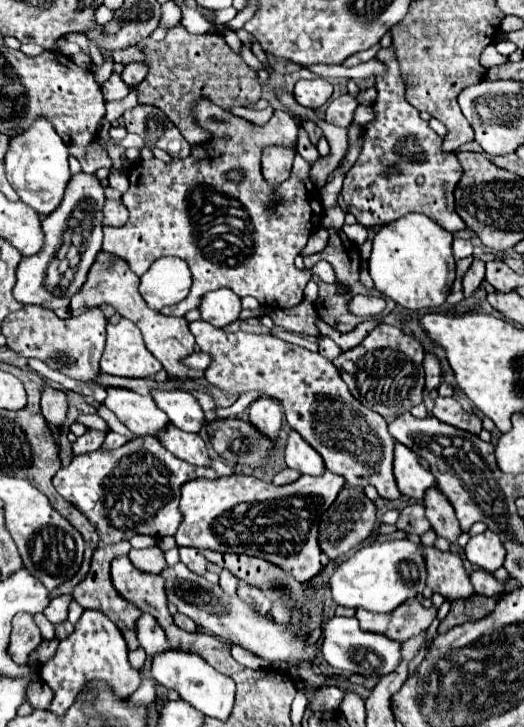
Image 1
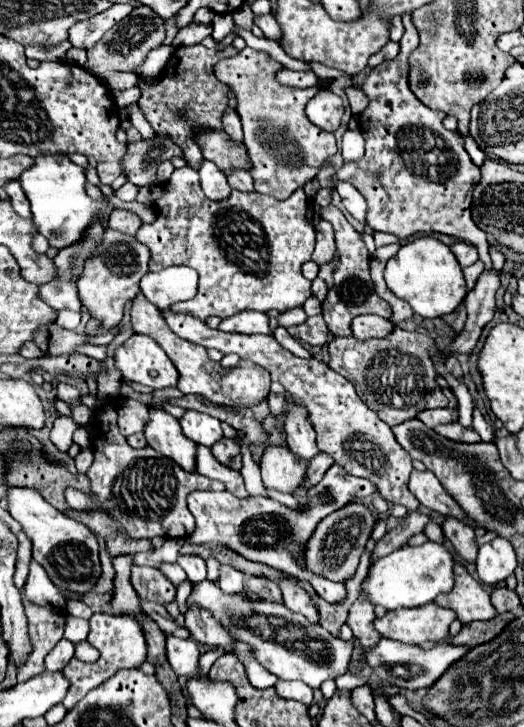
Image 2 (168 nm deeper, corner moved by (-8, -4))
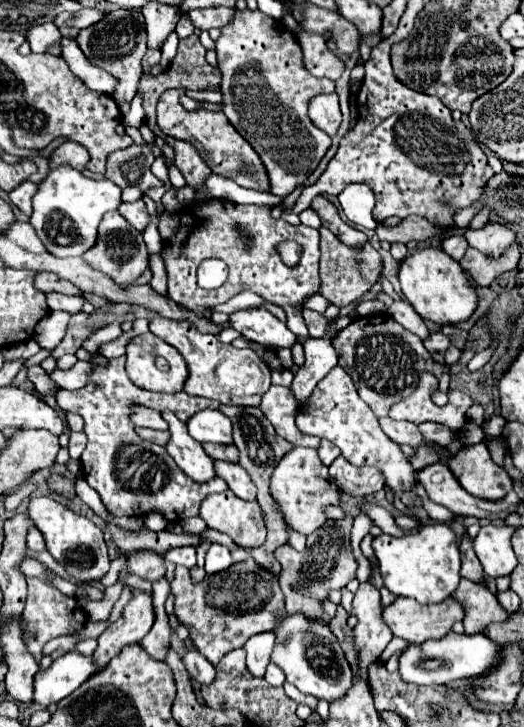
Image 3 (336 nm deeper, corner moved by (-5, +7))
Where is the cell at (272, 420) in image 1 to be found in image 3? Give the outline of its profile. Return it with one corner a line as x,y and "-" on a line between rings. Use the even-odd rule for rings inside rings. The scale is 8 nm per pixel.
294,447
278,461
270,477
270,493
280,505
284,521
302,535
312,533
326,521
326,515
322,511
324,505
338,505
340,501
340,493
334,481
328,477
328,467
322,465
316,449
308,447

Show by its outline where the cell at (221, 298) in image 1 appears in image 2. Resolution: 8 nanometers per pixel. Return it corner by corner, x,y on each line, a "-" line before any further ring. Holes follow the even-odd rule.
245,310
231,318
221,320
219,330
237,334
273,334
269,328
269,316
255,310

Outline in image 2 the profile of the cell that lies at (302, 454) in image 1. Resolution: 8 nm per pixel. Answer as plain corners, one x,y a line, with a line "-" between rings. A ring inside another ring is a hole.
293,404
285,416
283,426
291,452
305,460
311,460
315,454
319,454
319,448
315,444
315,430
309,422
309,412
305,408

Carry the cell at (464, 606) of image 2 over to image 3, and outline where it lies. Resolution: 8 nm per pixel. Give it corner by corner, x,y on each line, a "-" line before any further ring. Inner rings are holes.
462,579
452,597
464,607
464,629
466,633
482,633
488,623
504,621
508,613
482,583

